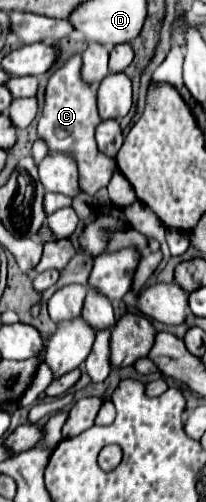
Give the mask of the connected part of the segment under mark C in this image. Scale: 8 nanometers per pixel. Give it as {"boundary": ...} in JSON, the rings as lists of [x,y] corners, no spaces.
{"boundary":[[[73,56],[71,60],[67,60],[65,66],[61,66],[49,78],[49,86],[45,92],[45,108],[39,118],[37,138],[47,144],[47,152],[69,152],[77,160],[79,187],[94,196],[97,190],[109,184],[109,178],[115,168],[115,160],[101,154],[95,144],[93,134],[101,118],[97,114],[95,90],[81,82],[79,68],[81,68],[81,56]]]}

